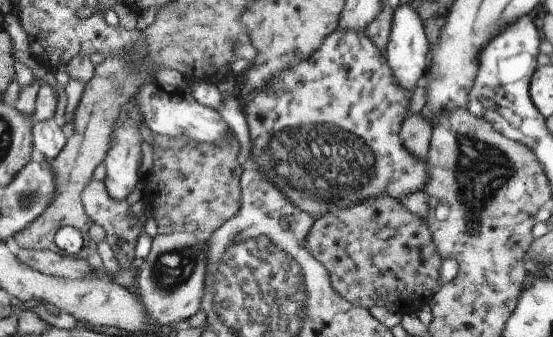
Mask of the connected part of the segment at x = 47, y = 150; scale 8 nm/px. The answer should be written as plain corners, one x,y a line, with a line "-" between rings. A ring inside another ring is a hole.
53,120
35,121
31,135
33,135
33,147
49,161
61,151
67,138
63,129

